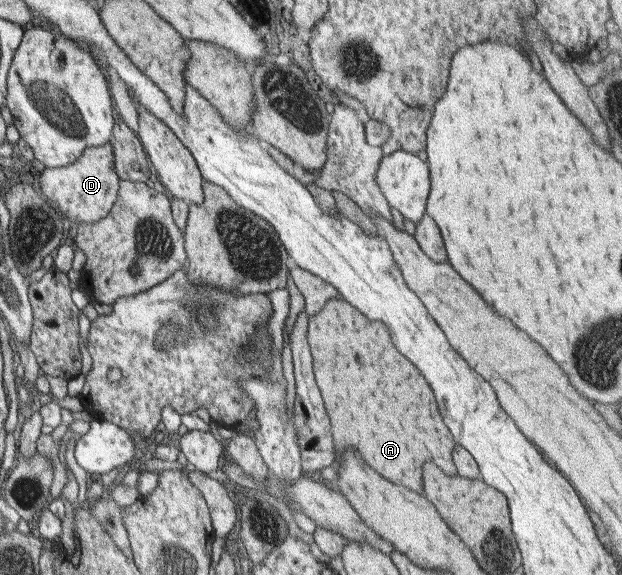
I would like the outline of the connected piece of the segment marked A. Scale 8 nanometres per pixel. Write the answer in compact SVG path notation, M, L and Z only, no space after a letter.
M343 298L329 300L318 314L309 317L309 324L307 341L314 356L316 382L332 422L335 461L342 462L342 454L350 448L356 448L378 474L390 482L408 486L414 492L422 492L422 464L428 460L436 462L444 474L450 477L457 475L456 466L452 462L454 438L440 418L434 394L418 368L394 348L386 324L368 320Z

